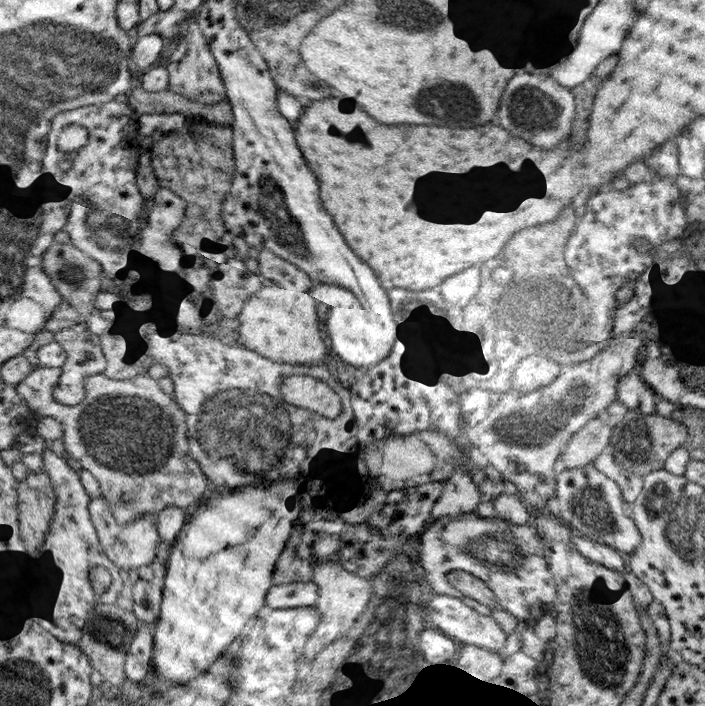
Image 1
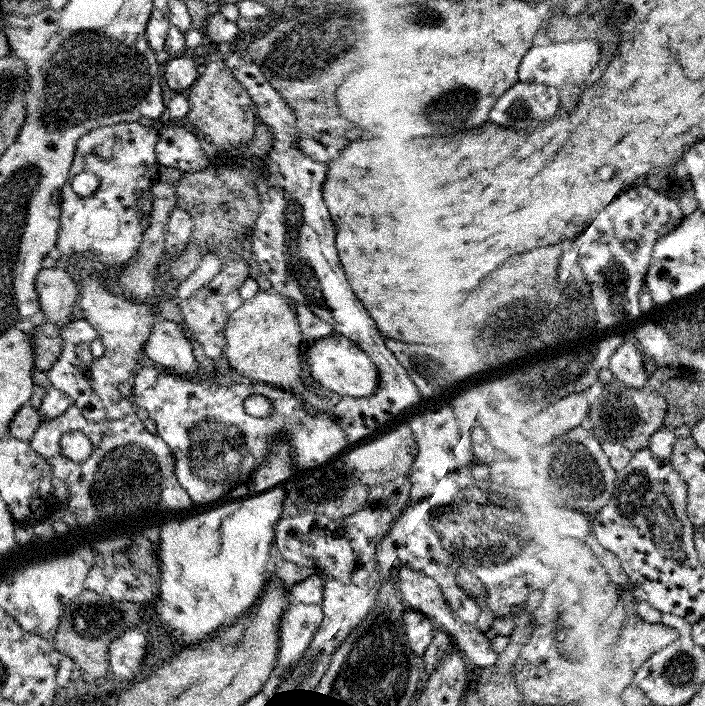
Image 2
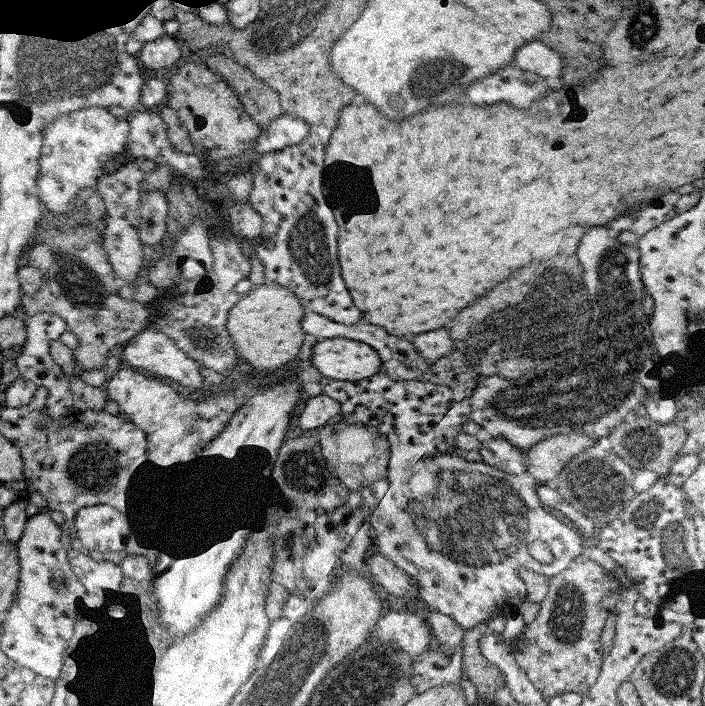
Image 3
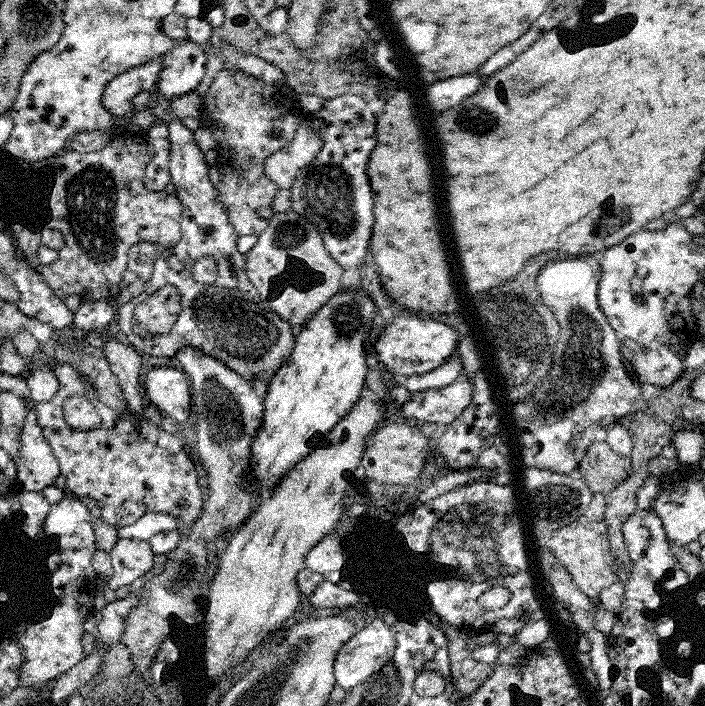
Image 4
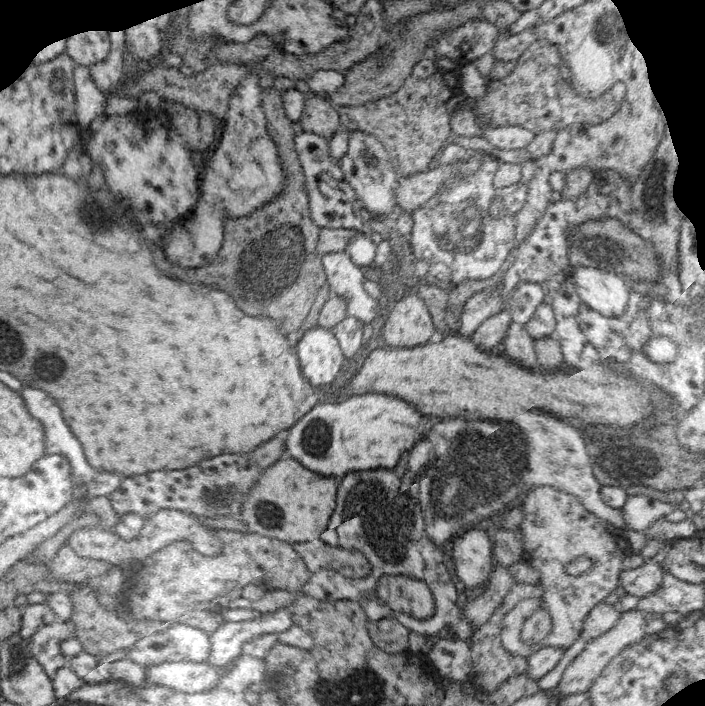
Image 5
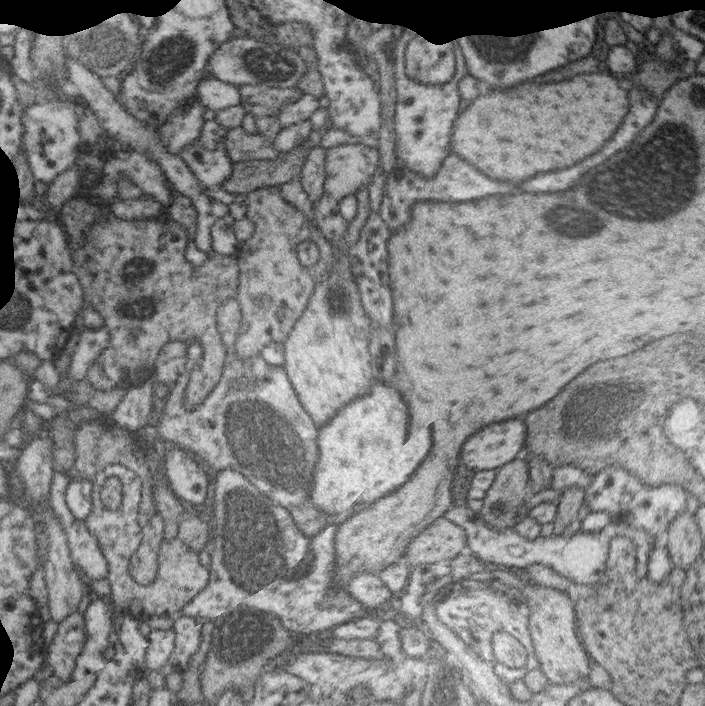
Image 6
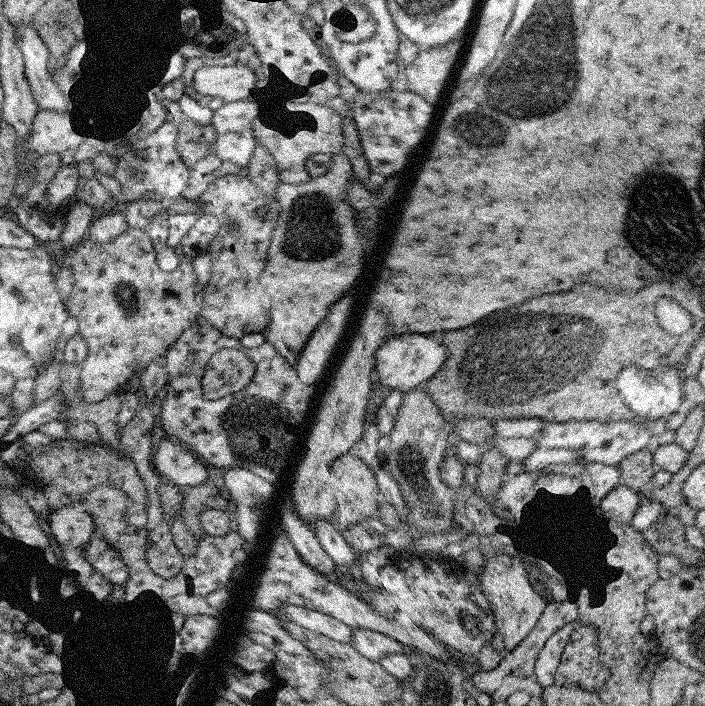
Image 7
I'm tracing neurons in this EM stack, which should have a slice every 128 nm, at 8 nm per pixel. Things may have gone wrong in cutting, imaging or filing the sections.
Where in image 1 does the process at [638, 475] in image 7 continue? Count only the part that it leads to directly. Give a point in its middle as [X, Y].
[640, 443]

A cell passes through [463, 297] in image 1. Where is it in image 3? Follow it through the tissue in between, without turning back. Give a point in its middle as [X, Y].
[433, 344]

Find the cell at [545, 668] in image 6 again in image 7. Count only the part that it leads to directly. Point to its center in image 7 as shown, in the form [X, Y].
[517, 610]

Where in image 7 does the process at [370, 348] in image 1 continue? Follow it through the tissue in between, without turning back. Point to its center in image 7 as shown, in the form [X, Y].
[406, 362]

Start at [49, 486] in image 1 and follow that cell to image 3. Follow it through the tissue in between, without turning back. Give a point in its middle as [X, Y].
[6, 572]

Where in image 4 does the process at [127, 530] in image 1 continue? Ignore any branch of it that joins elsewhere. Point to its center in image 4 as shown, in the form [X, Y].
[131, 559]

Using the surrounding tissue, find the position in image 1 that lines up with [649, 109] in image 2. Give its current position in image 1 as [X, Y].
[654, 90]

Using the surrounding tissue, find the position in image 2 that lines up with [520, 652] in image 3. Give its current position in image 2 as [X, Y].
[514, 661]

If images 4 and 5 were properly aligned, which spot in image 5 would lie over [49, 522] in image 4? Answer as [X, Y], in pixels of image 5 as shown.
[648, 593]

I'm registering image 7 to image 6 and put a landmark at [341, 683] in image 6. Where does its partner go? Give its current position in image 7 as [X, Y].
[310, 669]

